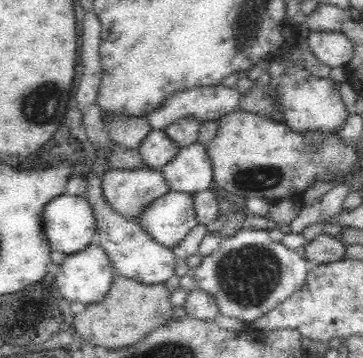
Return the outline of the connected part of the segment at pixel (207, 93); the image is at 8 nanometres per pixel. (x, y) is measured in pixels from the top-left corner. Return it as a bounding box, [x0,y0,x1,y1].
[145,84,242,130]

